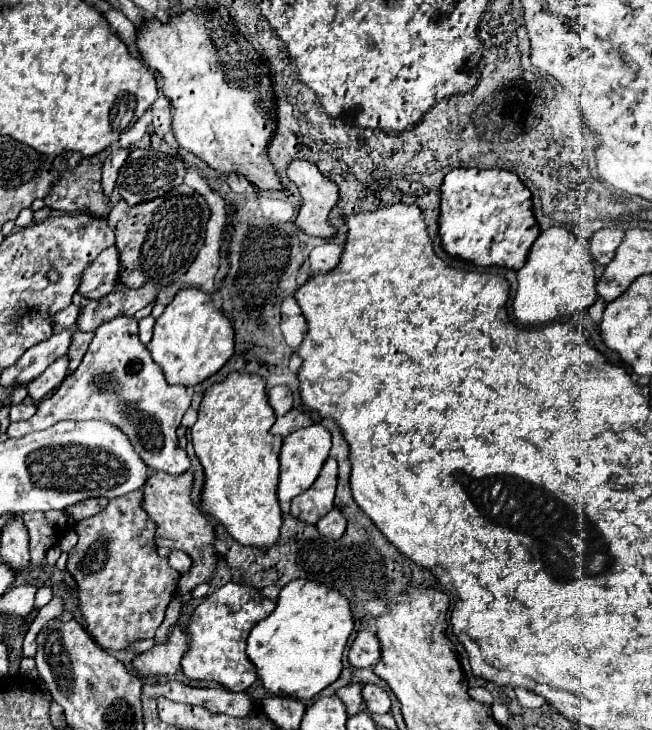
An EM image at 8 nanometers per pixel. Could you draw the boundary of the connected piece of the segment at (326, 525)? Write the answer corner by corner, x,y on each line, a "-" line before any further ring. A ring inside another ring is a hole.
332,508
326,516
322,516
318,520
316,526
318,526
320,534
326,536
328,540
338,540
346,530
346,520
344,520
344,516
342,516
342,512
338,508

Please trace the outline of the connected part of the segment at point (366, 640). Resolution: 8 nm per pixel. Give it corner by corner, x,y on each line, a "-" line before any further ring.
370,628
358,632
350,646
348,660
354,668
370,668
380,660
380,642

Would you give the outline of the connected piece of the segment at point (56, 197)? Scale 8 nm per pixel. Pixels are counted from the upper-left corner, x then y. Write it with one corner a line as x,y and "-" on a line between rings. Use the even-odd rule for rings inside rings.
78,152
64,154
64,174
60,182
52,188
52,192
44,198
44,204
52,210
62,212
88,212
94,218
104,218
110,212
110,200
104,196
104,190
100,188
102,178
102,164
96,156
82,156

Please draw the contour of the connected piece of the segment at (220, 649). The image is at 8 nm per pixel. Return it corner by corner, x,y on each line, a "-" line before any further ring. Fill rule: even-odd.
228,582
214,590
196,606
186,624
190,646
182,656
182,672
192,680
210,680
232,692
248,690
256,680
256,670
246,656
246,638
262,618
268,618
274,612
274,608
276,602
262,596
254,586

